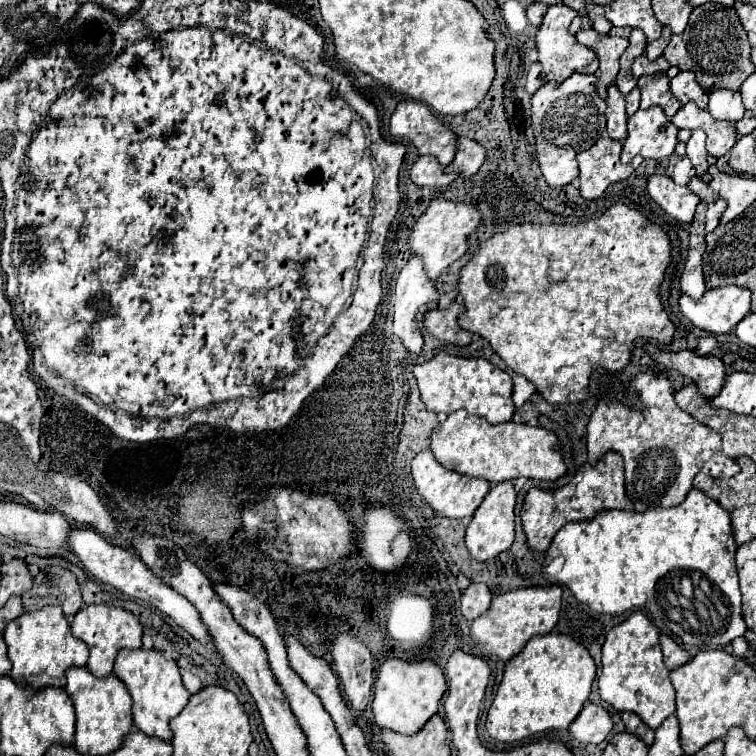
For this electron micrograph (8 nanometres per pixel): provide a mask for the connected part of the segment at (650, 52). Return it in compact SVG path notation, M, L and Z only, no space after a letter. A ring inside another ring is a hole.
M662 27L662 35L660 35L656 41L650 41L650 43L648 43L648 47L646 47L646 57L648 57L650 61L656 61L656 59L664 53L666 45L670 43L670 37L672 37L672 31L670 31L668 27Z

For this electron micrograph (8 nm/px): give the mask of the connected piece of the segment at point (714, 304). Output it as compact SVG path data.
M724 285L708 289L700 299L682 295L680 311L698 329L708 333L728 333L748 315L750 295L752 291L746 287Z

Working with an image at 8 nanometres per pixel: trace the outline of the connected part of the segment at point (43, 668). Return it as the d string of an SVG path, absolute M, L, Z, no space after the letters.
M42 607L38 611L24 611L18 619L10 621L4 639L8 645L8 657L12 661L12 679L28 683L34 689L64 687L66 671L70 667L86 667L88 645L76 639L60 607Z

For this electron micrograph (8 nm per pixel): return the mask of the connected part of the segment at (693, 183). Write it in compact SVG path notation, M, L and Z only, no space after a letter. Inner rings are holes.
M692 177L690 183L688 183L688 189L694 191L700 199L704 199L704 201L708 201L708 203L714 201L714 193L712 193L712 189L710 189L708 183L704 183L700 177Z

